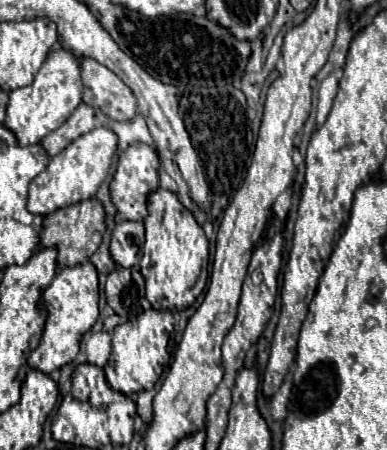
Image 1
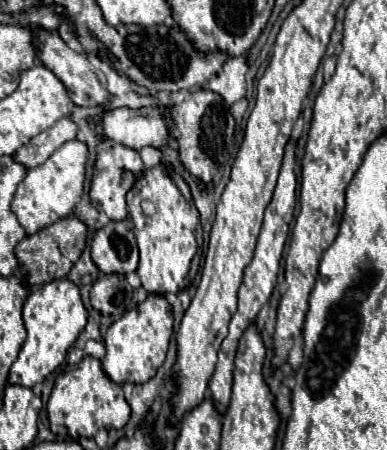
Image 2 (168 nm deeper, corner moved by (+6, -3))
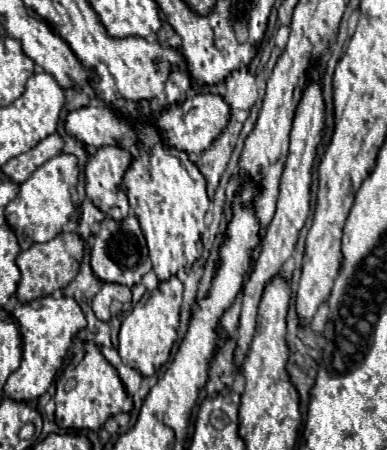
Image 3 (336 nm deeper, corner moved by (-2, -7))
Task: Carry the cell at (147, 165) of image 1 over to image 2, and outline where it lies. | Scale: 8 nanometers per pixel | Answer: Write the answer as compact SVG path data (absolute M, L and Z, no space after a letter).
M115 144L110 150L100 150L94 162L94 174L90 182L90 202L98 210L110 218L110 220L124 220L128 216L126 210L126 192L132 188L136 176L144 172L144 164L140 160L140 154L132 148L122 144Z

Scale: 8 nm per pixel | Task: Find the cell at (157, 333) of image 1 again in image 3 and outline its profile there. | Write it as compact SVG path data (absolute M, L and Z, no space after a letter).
M176 276L160 282L154 292L144 294L144 298L134 306L132 314L120 326L118 354L126 366L138 370L142 376L154 376L170 358L172 346L178 338L182 290L182 282Z

